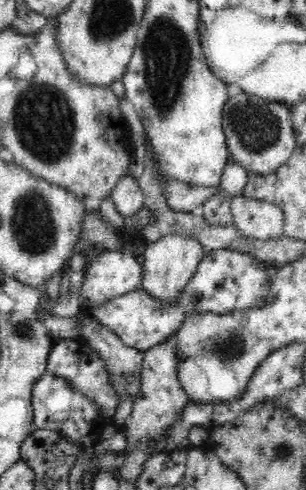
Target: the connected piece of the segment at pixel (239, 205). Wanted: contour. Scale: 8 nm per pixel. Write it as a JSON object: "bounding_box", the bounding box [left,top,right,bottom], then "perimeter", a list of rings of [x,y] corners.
{"bounding_box":[230,196,285,239],"perimeter":[[[233,196],[230,203],[234,226],[253,239],[279,239],[285,233],[283,210],[271,201]]]}

